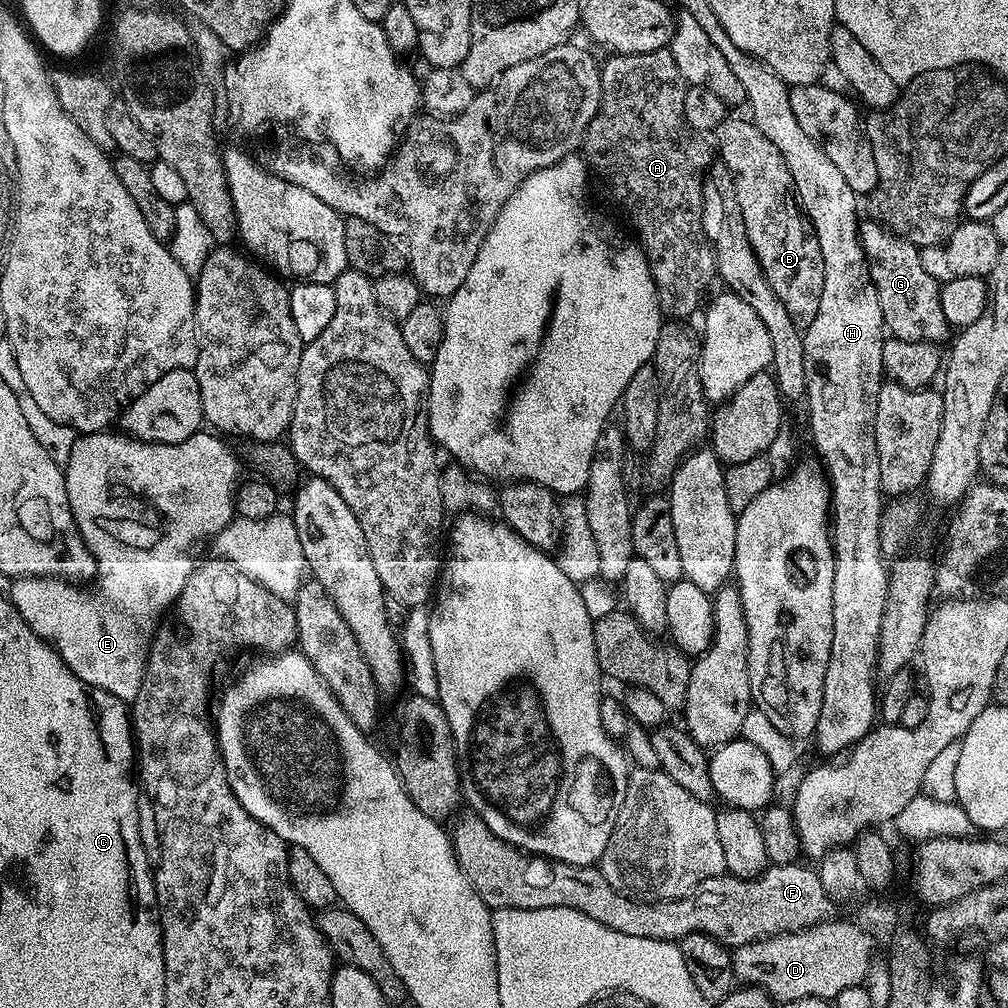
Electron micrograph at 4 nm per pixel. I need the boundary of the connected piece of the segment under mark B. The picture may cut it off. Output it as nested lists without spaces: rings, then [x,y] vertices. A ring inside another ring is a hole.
[[[725,118],[721,121],[714,131],[715,147],[719,159],[732,176],[738,210],[742,210],[742,222],[746,226],[750,246],[774,294],[778,294],[795,324],[807,326],[814,322],[818,302],[822,299],[824,267],[818,238],[812,233],[812,225],[800,211],[800,205],[790,198],[792,179],[786,170],[786,162],[782,162],[782,154],[774,150],[774,146],[752,125],[751,119],[743,119]]]

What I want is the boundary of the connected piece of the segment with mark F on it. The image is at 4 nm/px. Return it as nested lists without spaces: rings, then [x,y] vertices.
[[[467,814],[468,816],[457,815],[455,817],[456,825],[450,828],[450,839],[452,841],[452,849],[456,855],[458,866],[462,870],[462,874],[466,874],[466,878],[470,882],[470,886],[478,894],[478,898],[482,898],[482,902],[490,910],[497,908],[521,908],[522,910],[538,910],[539,908],[569,908],[570,910],[578,910],[582,914],[586,914],[590,918],[594,918],[594,922],[602,922],[602,926],[610,926],[610,930],[618,930],[618,934],[634,934],[634,938],[654,938],[655,940],[670,940],[679,942],[686,934],[694,934],[701,932],[710,938],[714,938],[719,944],[723,944],[729,950],[735,950],[752,944],[756,940],[766,940],[770,936],[779,936],[781,932],[801,932],[804,928],[809,928],[815,924],[823,924],[825,920],[833,915],[832,908],[834,902],[823,892],[822,882],[819,881],[819,874],[817,869],[812,866],[811,868],[803,868],[800,862],[792,864],[778,865],[773,864],[764,871],[760,876],[755,876],[753,880],[740,880],[736,876],[723,875],[710,878],[706,882],[702,882],[693,892],[688,896],[683,896],[680,900],[664,900],[661,902],[639,902],[633,900],[629,896],[623,896],[622,893],[616,892],[614,886],[610,886],[604,881],[604,875],[599,870],[599,867],[589,866],[583,868],[582,866],[574,866],[573,864],[563,864],[557,860],[547,860],[544,856],[534,856],[520,849],[510,846],[506,842],[502,842],[500,838],[488,829],[486,824],[475,814]]]

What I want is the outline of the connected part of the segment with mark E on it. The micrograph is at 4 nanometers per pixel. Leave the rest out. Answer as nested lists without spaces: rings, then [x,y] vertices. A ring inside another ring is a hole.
[[[112,430],[90,432],[77,438],[62,471],[70,510],[90,554],[96,559],[104,597],[99,600],[83,592],[80,589],[83,587],[51,576],[21,576],[11,581],[12,589],[6,592],[26,626],[56,649],[72,673],[82,678],[82,682],[125,702],[135,700],[138,690],[142,690],[146,644],[144,648],[140,632],[151,626],[159,612],[171,609],[180,599],[198,563],[192,555],[236,516],[236,489],[242,480],[240,460],[230,445],[220,441],[223,439],[219,435],[208,432],[199,430],[180,444],[154,444],[127,434],[115,436]]]

